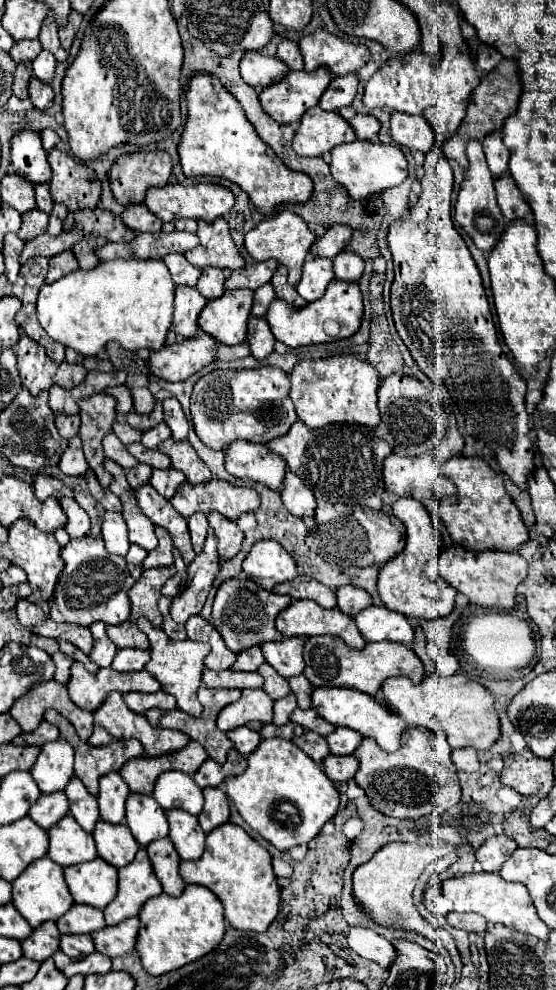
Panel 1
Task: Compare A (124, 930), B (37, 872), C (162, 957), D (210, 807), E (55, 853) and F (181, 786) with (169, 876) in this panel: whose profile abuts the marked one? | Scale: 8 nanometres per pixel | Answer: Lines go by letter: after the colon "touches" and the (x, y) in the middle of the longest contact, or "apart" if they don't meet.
A: apart
B: apart
C: touches (174, 896)
D: apart
E: apart
F: apart

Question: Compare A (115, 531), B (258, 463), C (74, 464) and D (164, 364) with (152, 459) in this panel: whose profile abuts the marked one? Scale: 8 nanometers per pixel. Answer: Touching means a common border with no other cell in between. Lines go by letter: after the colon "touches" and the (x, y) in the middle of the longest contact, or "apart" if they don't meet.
A: apart
B: apart
C: apart
D: apart

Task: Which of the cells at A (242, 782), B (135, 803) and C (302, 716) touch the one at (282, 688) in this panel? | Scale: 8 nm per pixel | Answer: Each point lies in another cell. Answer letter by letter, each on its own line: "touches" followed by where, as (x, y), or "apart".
A: apart
B: apart
C: apart

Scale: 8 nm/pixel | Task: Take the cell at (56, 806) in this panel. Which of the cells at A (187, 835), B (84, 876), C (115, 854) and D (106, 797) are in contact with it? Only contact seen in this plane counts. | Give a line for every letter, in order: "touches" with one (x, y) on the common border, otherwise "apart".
A: apart
B: apart
C: apart
D: apart

